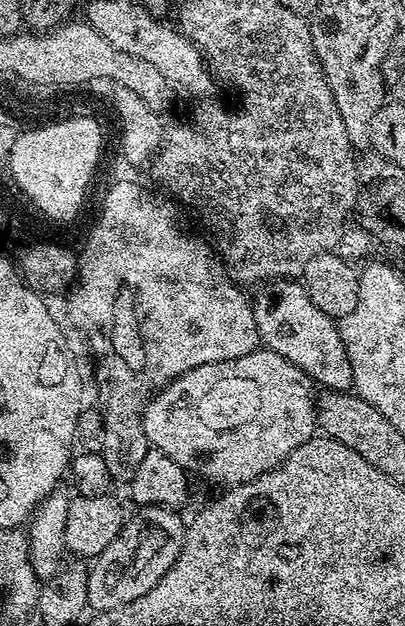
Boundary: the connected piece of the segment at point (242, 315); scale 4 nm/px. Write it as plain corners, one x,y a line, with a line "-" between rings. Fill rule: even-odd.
116,183
112,188
109,189
108,196
106,196
104,199
104,208
101,209
100,216
97,217
96,224
93,225
92,232
90,232
88,235
88,244
86,244
84,247
84,255
82,251
82,258
78,263
78,282
71,288
71,291
73,290
72,296
70,296
68,299
68,319
73,323
74,326
77,327
78,330
81,331
82,334
84,334
84,339
86,342
88,342
88,347
90,350
92,350
93,357
96,358
96,383
98,386
100,386
100,399
102,402
104,402
104,439
106,442
108,442
109,449
112,450
113,453
116,454
117,457
120,458
121,461
129,467
129,469
135,469
139,467
140,463
143,462
146,456
146,452
149,450
150,444
148,440
144,438
144,416
149,410
154,396
157,393
163,392
169,385
175,383
176,380
179,379
180,376
185,375
187,371
193,371
202,365
210,365
211,363
221,363
222,361
237,359
238,357
246,357
251,351
257,350
260,335
260,330
256,324
256,318
252,312
253,304
250,302
249,296
247,299
247,297
244,296
242,292
240,292
243,290
237,286
232,276
228,274
219,254
217,254
217,252
214,250
213,244
209,242
207,238
201,237
201,239
199,239
199,237
196,236
194,232
187,231
187,229
184,228
184,219
182,216
180,216
181,208
177,206
177,204
173,202
171,198
165,197
163,194
160,195
155,195
154,192
147,191
146,188
139,187
139,185
136,183

